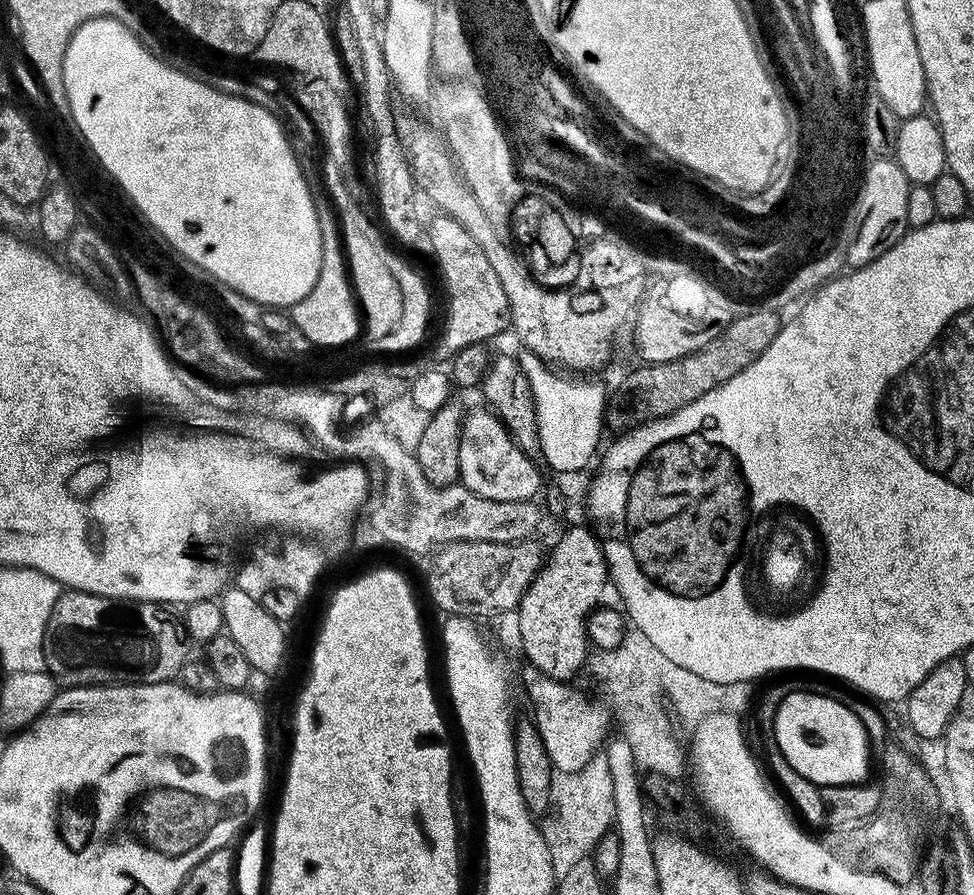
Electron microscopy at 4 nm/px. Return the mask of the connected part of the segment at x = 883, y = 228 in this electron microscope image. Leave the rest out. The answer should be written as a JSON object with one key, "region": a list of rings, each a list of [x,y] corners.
{"region":[[[876,158],[871,161],[873,164],[869,166],[868,169],[866,167],[862,172],[862,179],[859,181],[858,190],[860,188],[860,193],[858,191],[854,196],[854,204],[856,200],[856,212],[860,215],[860,221],[856,224],[856,233],[852,236],[852,241],[848,244],[848,265],[849,269],[855,270],[857,268],[861,268],[863,264],[868,264],[872,260],[877,260],[882,253],[886,250],[890,250],[894,247],[894,245],[900,240],[904,239],[905,232],[909,231],[910,225],[908,222],[908,194],[910,191],[910,185],[908,183],[908,179],[906,178],[906,174],[902,174],[902,166],[898,166],[895,162],[895,159],[892,158]]]}

